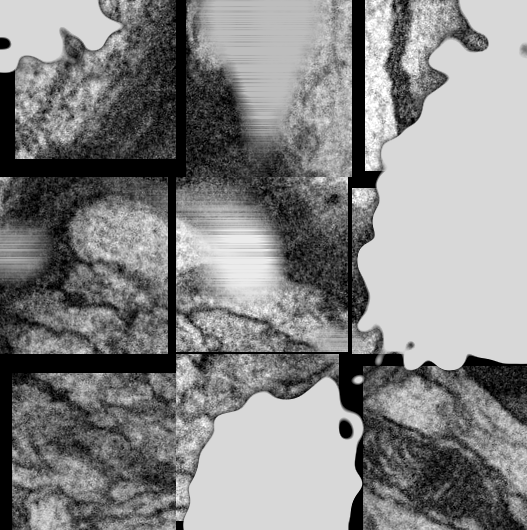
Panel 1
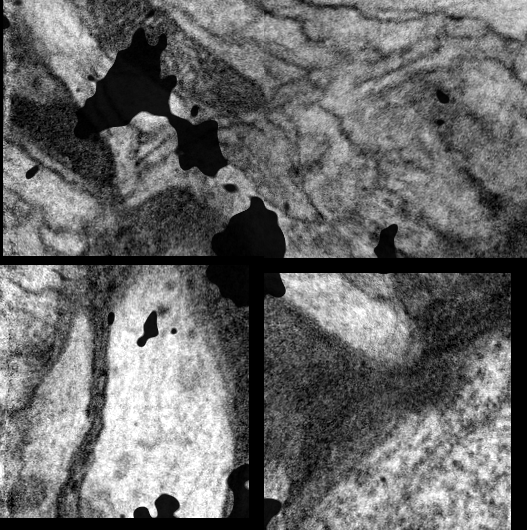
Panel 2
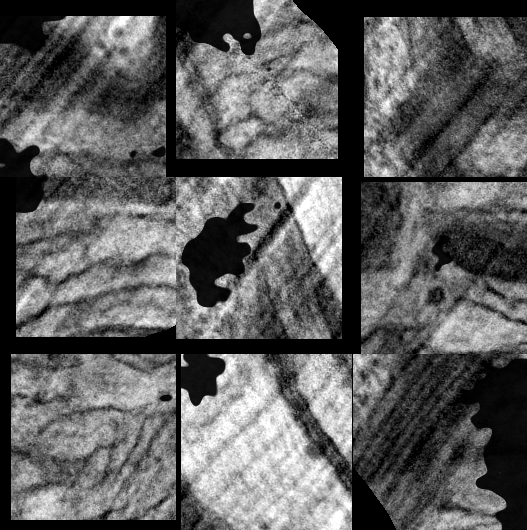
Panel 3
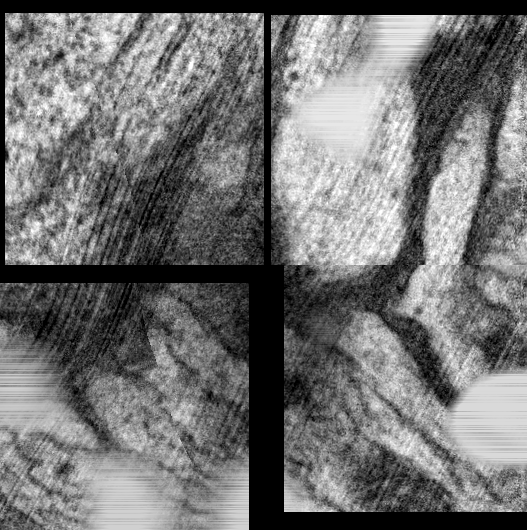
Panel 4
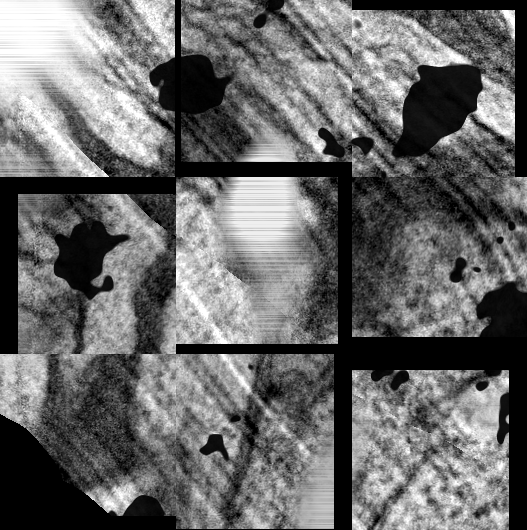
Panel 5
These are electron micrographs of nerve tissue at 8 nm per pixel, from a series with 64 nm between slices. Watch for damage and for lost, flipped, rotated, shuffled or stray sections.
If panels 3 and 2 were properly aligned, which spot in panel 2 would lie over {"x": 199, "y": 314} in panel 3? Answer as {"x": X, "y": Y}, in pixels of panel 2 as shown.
{"x": 372, "y": 497}

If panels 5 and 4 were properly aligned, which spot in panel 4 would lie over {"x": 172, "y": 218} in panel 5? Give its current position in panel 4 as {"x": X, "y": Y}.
{"x": 377, "y": 283}

